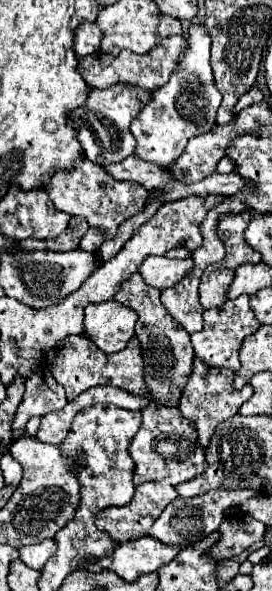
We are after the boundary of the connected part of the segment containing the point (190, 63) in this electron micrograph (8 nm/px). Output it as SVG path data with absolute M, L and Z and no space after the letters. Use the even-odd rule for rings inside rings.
M191 23L187 29L187 47L177 59L177 67L169 81L151 93L151 101L139 111L131 123L131 133L137 141L135 155L159 163L161 167L171 167L183 153L187 141L195 135L211 131L215 125L217 109L221 105L221 93L213 83L213 71L209 65L211 37L203 23Z

